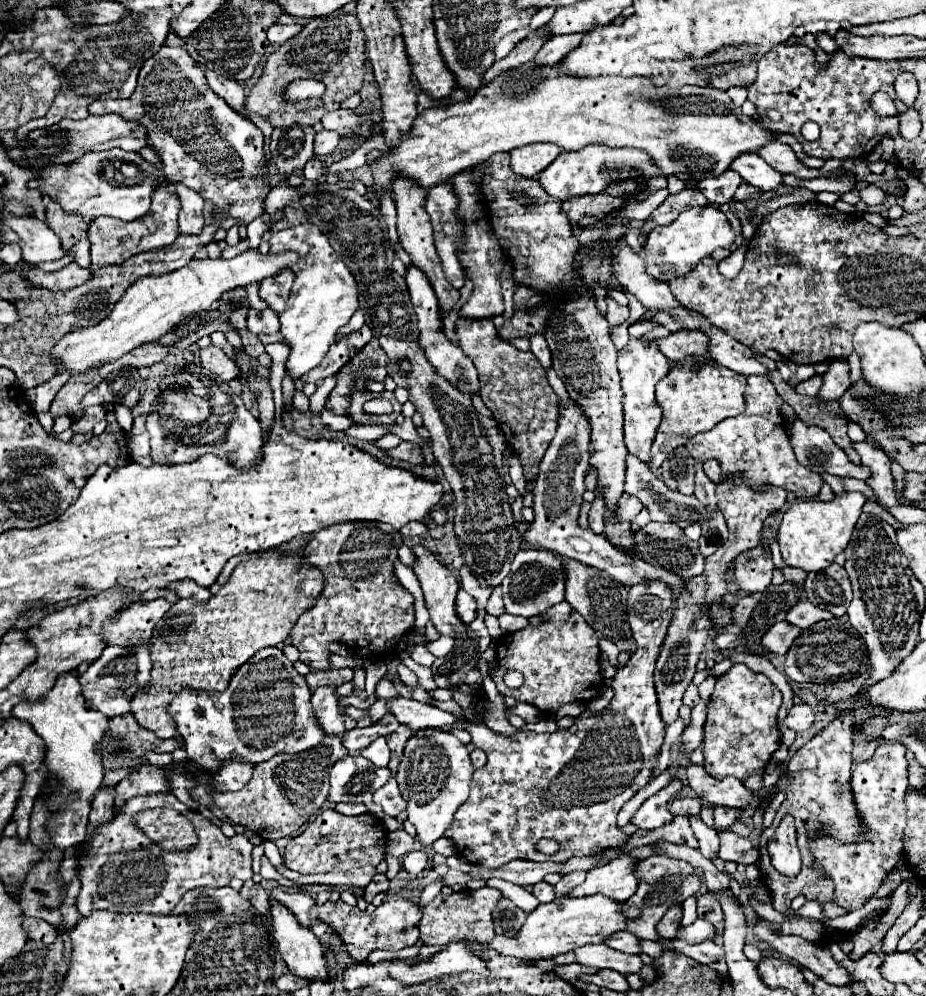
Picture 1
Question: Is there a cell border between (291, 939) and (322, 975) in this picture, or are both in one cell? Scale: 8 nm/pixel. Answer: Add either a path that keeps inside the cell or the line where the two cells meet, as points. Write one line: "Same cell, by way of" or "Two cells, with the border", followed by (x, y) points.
Same cell, by way of (314, 965)

